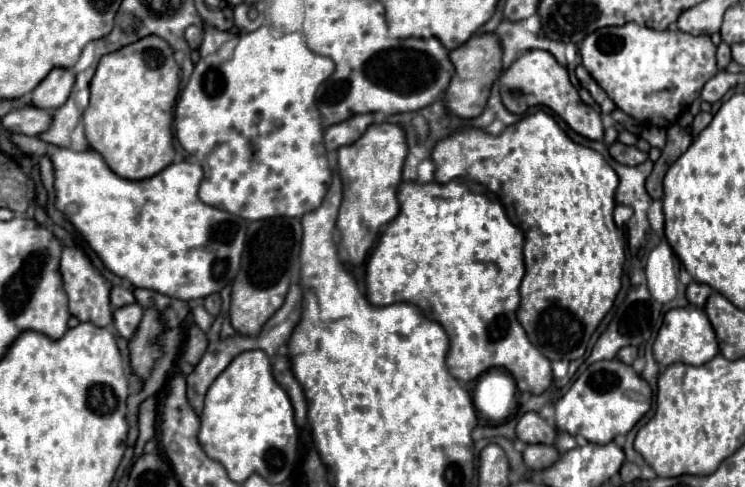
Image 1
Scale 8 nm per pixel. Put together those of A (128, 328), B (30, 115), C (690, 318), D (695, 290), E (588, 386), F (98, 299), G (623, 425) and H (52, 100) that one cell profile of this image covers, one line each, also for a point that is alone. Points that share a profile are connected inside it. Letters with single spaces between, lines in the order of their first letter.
A
B
C
D
E G
F
H

